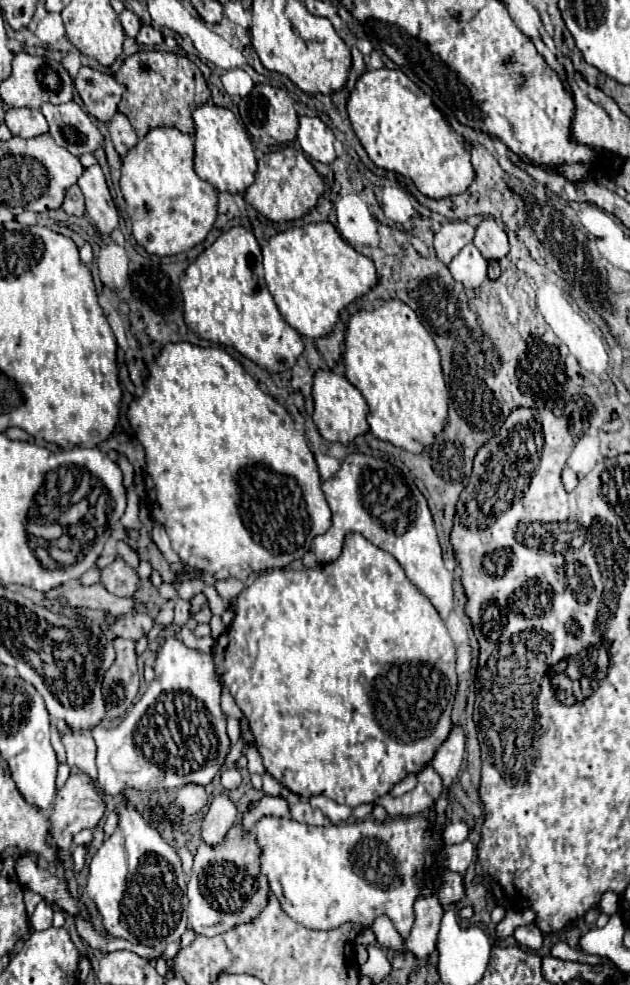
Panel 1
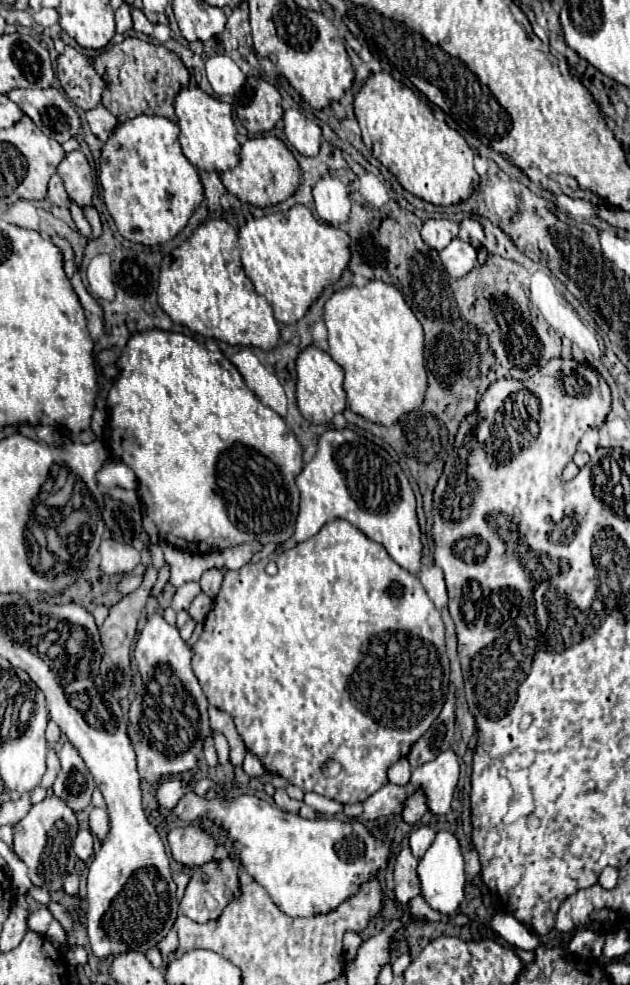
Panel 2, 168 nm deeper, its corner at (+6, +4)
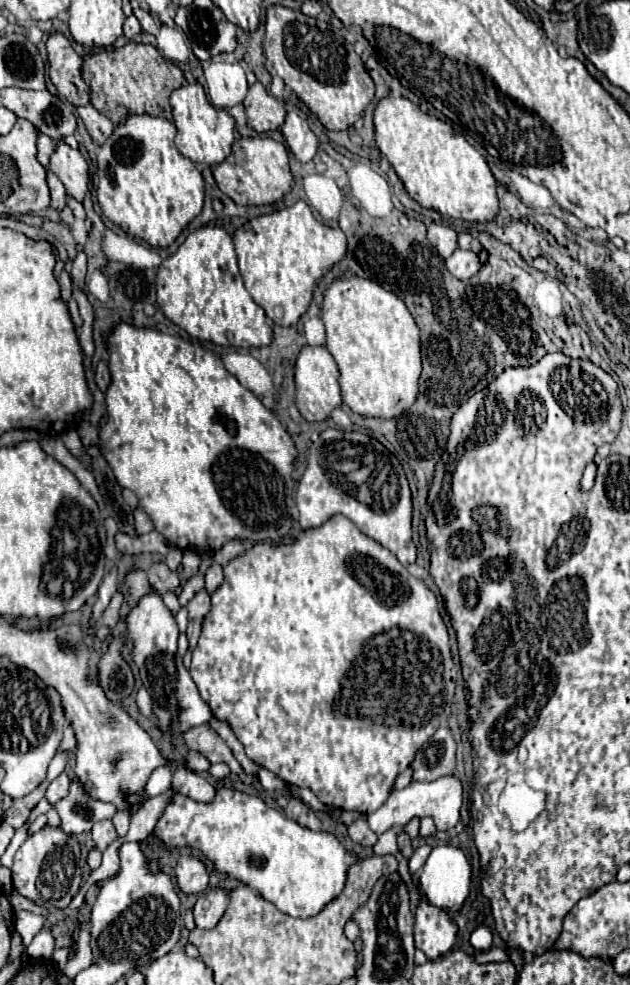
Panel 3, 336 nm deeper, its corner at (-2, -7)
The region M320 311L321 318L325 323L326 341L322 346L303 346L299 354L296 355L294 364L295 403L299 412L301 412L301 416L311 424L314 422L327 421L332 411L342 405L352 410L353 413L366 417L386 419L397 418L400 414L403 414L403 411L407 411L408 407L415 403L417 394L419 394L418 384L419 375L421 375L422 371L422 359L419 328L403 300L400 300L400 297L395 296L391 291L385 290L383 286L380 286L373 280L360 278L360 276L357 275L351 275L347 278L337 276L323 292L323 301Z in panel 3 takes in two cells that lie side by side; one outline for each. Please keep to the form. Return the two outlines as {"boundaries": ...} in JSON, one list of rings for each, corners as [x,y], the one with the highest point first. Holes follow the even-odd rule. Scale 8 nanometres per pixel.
{"boundaries":[[[[357,275],[337,276],[323,292],[324,346],[339,369],[345,408],[366,417],[397,418],[415,403],[422,371],[420,333],[400,297]]],[[[303,346],[296,355],[294,364],[295,403],[301,416],[309,423],[327,421],[332,411],[343,405],[338,376],[339,369],[326,346]]]]}

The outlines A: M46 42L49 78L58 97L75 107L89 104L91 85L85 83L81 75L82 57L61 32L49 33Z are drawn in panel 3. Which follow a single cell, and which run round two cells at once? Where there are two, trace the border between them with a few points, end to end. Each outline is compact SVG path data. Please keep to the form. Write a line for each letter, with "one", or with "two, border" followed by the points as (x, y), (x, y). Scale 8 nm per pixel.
A: one

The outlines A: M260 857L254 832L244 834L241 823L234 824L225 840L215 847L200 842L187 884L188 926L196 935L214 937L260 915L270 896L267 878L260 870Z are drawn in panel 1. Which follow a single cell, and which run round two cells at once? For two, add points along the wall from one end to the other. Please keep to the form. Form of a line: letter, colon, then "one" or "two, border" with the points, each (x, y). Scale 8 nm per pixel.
A: one

